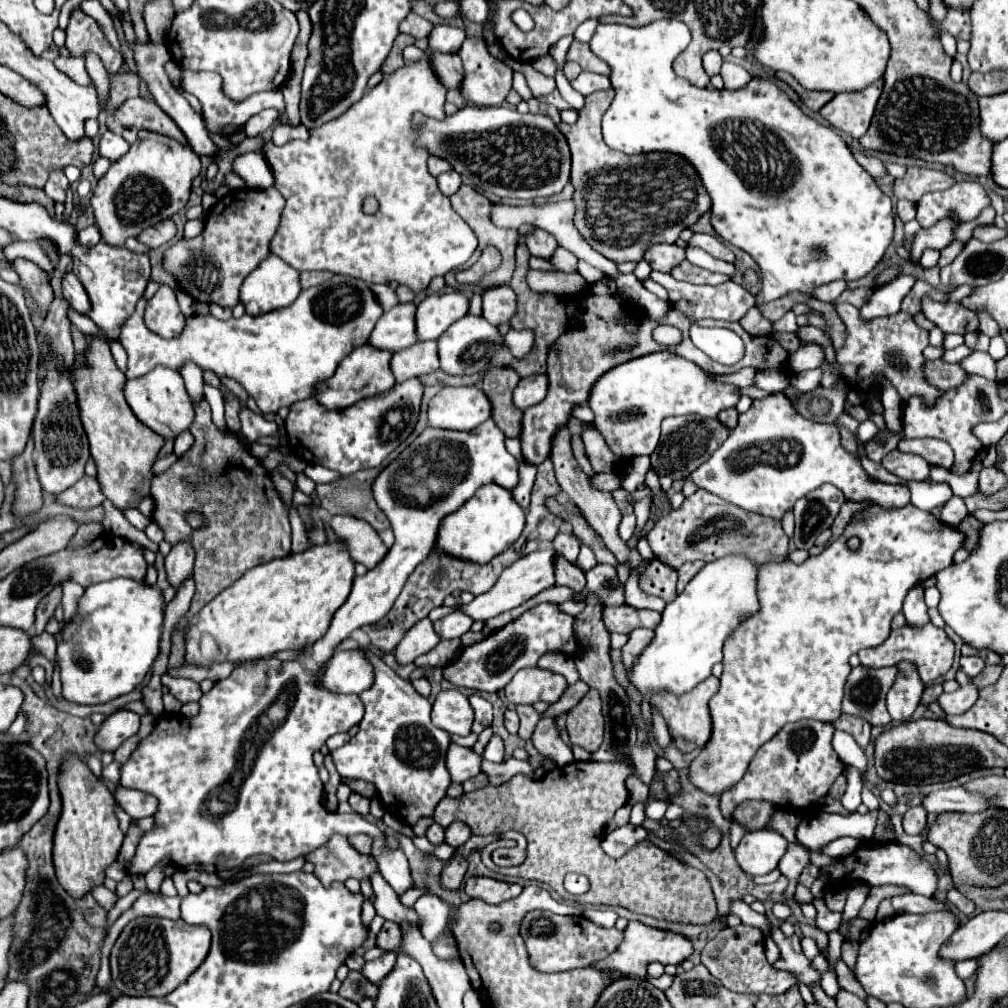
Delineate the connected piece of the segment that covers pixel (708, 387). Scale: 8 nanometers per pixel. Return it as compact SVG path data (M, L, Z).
M655 352L615 366L599 378L591 390L589 406L595 412L595 426L609 448L619 456L651 454L659 442L661 422L667 416L699 414L715 418L721 410L739 402L741 388L713 380L713 374L695 366L691 360L671 352Z

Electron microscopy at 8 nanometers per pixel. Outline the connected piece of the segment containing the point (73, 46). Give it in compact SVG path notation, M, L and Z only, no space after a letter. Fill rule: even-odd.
M75 8L71 12L69 26L65 28L65 34L67 34L65 46L71 50L73 56L83 56L85 52L95 52L95 54L99 54L99 58L101 58L101 62L109 74L119 72L123 58L107 42L103 28L91 16L87 16L79 8Z

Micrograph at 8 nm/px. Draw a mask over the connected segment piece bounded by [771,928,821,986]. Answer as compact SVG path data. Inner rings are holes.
M773 928L773 936L771 936L779 950L781 950L781 956L779 960L773 964L777 970L783 970L783 972L789 972L789 974L795 974L797 982L799 984L805 984L805 986L817 986L821 976L819 972L815 972L811 968L811 960L805 958L803 950L801 950L801 942L799 942L799 936L791 936L791 938L785 938L783 932L779 928Z

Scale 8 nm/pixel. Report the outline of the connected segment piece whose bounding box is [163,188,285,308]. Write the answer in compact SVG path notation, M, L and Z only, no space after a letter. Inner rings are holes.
M275 188L231 190L227 196L219 198L217 204L209 210L207 220L205 220L205 228L199 236L189 238L189 240L183 238L165 250L163 270L169 272L175 278L177 286L183 292L191 294L193 300L207 302L207 304L215 302L219 306L233 308L239 302L239 288L243 284L243 278L247 278L247 274L253 272L259 266L259 262L263 262L269 256L269 240L275 236L283 206L285 206L285 198Z

